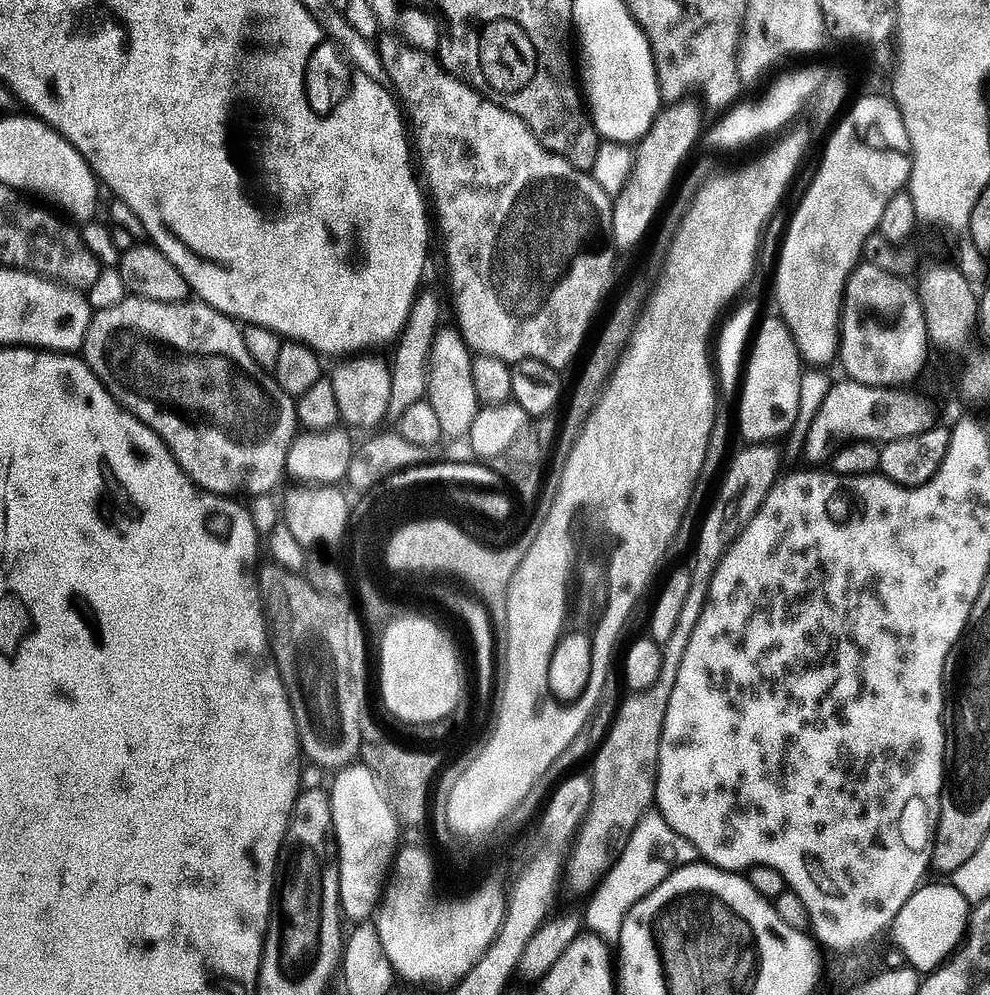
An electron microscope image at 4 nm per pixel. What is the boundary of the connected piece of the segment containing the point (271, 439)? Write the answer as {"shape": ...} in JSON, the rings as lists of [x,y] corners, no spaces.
{"shape":[[[129,295],[127,300],[118,302],[118,306],[110,310],[102,310],[93,315],[88,333],[84,339],[82,359],[90,366],[99,380],[104,384],[104,389],[130,413],[137,416],[146,427],[154,430],[154,434],[160,436],[161,442],[172,451],[172,457],[178,462],[180,469],[194,481],[204,492],[214,493],[216,496],[234,498],[238,494],[248,496],[262,496],[274,491],[286,476],[287,458],[291,446],[300,432],[299,407],[297,401],[286,394],[278,386],[275,377],[261,369],[250,356],[244,341],[244,333],[241,325],[224,316],[218,310],[214,310],[203,302],[185,302],[182,304],[167,304],[166,302],[150,302],[141,296]]]}

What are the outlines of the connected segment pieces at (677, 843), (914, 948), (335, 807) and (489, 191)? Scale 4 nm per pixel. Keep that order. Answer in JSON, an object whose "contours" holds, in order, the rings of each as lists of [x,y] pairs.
{"contours":[[[[658,810],[645,812],[641,816],[623,848],[624,853],[621,856],[619,853],[618,859],[587,901],[588,909],[583,909],[582,912],[587,931],[609,942],[619,941],[626,914],[630,914],[630,910],[634,910],[634,906],[638,906],[638,902],[642,902],[646,894],[658,890],[658,886],[662,886],[662,882],[666,882],[670,874],[701,859],[700,851],[686,842],[686,838],[682,838],[682,834],[678,834],[678,830],[674,830],[674,826],[670,826],[670,822],[666,822],[666,818]]],[[[928,882],[917,890],[910,898],[910,902],[906,902],[906,906],[902,906],[902,910],[898,910],[898,918],[894,918],[890,929],[891,947],[904,955],[909,969],[915,969],[920,974],[927,974],[939,968],[941,964],[948,963],[959,949],[956,947],[963,942],[964,935],[967,932],[969,935],[970,932],[970,905],[968,899],[956,889],[955,884],[951,882],[940,883],[944,884],[931,884],[931,882]]],[[[356,762],[335,773],[336,781],[330,787],[332,798],[332,817],[336,831],[338,849],[338,871],[340,873],[340,911],[346,917],[356,920],[352,922],[368,922],[375,917],[395,861],[396,853],[401,847],[400,833],[402,827],[396,821],[394,810],[391,809],[387,794],[375,776],[364,763]]],[[[397,42],[397,44],[388,44],[383,46],[382,55],[384,59],[384,66],[388,71],[387,83],[394,89],[395,95],[398,97],[399,103],[402,105],[403,111],[406,113],[407,119],[410,121],[410,136],[414,141],[414,152],[418,157],[418,168],[422,173],[423,183],[426,185],[427,195],[430,197],[430,208],[434,213],[434,228],[440,231],[440,244],[444,247],[444,264],[448,267],[448,284],[452,287],[452,304],[456,307],[456,320],[458,325],[458,331],[460,337],[466,341],[468,347],[472,349],[476,356],[488,356],[490,359],[500,359],[501,362],[509,366],[516,365],[526,359],[536,359],[538,362],[545,363],[546,366],[550,366],[557,370],[565,370],[576,360],[576,355],[580,351],[583,353],[584,339],[588,336],[588,327],[592,324],[592,319],[596,316],[596,311],[600,308],[600,303],[604,300],[604,291],[608,288],[608,283],[612,280],[612,267],[616,264],[616,255],[618,255],[617,249],[614,247],[612,237],[612,209],[613,209],[613,197],[608,196],[606,190],[599,185],[599,182],[592,174],[586,172],[580,172],[574,166],[570,166],[570,162],[566,162],[566,158],[556,156],[550,150],[546,150],[538,142],[538,138],[534,138],[534,134],[527,126],[520,121],[514,114],[510,114],[506,110],[502,110],[498,106],[494,106],[494,102],[490,102],[486,97],[475,92],[470,85],[464,83],[463,80],[459,80],[456,76],[449,76],[446,69],[440,65],[439,59],[431,52],[423,52],[417,48],[410,48],[403,42]]]]}

